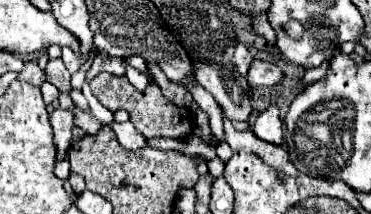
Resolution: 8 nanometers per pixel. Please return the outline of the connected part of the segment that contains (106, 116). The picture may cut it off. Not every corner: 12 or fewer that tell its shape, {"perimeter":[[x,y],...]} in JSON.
{"perimeter":[[89,83],[82,92],[91,112],[99,121],[108,125],[114,114],[100,104],[92,94]]}

